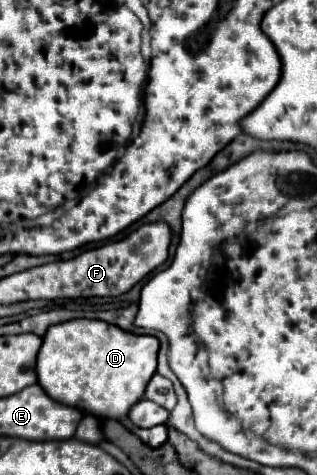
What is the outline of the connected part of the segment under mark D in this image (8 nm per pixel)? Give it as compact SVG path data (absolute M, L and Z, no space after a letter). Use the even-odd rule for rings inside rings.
M98 319L64 321L52 325L44 335L36 363L38 385L54 401L84 413L106 419L124 419L130 407L142 399L148 381L156 373L156 355L156 337L134 335Z

